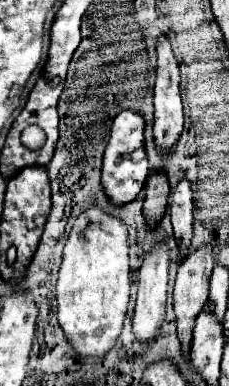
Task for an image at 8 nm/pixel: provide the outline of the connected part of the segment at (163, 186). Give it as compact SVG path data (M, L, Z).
M155 171L149 175L147 183L145 183L145 207L143 207L143 215L147 219L147 223L153 227L155 223L161 221L165 209L167 209L167 197L169 197L169 179L165 173Z

